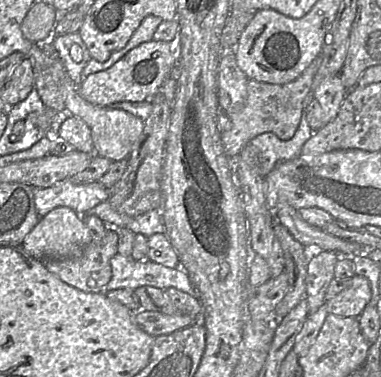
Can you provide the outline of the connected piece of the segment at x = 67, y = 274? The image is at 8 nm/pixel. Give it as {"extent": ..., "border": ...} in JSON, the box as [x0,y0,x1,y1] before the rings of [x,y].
{"extent":[42,230,119,293],"border":[[[108,230],[100,240],[91,240],[82,251],[71,258],[42,261],[45,267],[68,285],[89,293],[106,293],[106,286],[112,277],[111,259],[118,252],[119,233]]]}

